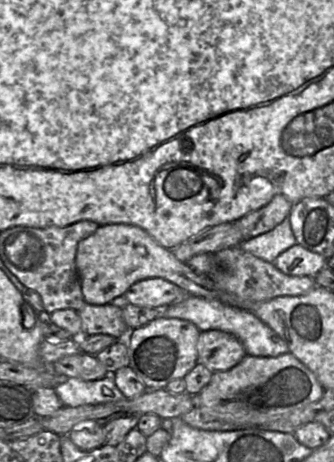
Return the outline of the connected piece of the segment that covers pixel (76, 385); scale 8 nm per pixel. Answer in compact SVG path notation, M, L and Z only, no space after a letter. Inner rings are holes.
M111 374L100 380L65 378L54 390L65 407L112 403L126 399ZM104 387L111 390L111 395L102 392Z

